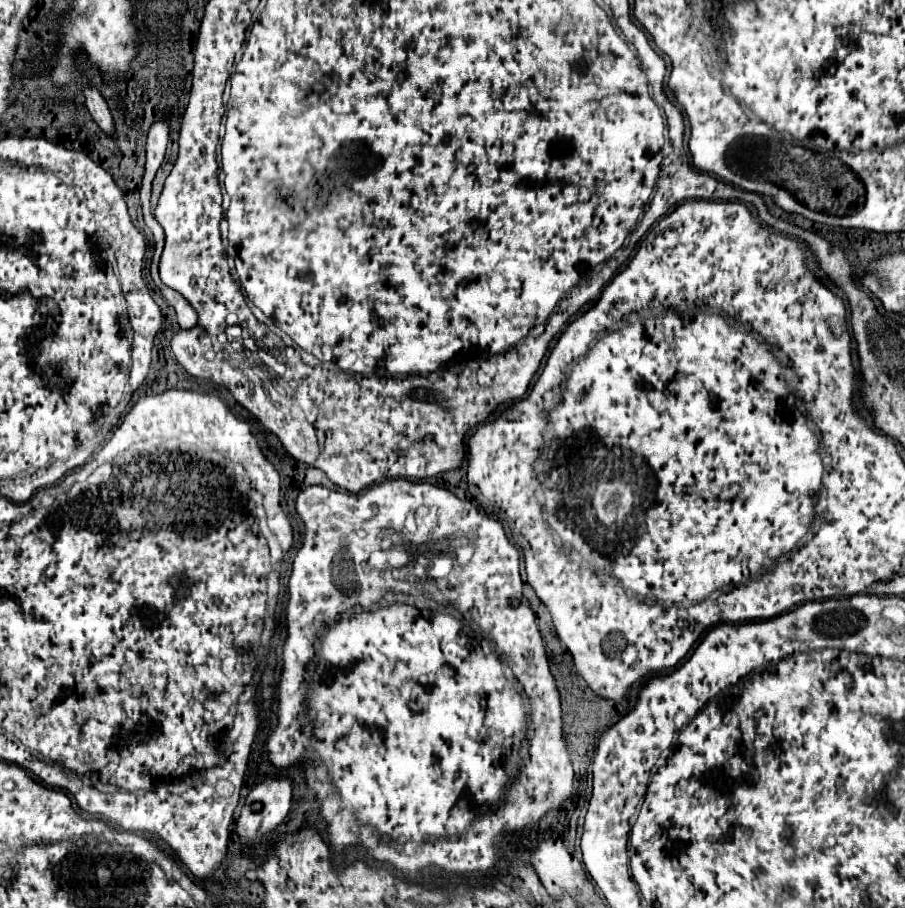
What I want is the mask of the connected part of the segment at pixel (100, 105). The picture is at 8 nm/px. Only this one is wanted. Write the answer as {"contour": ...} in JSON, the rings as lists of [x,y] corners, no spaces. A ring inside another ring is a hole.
{"contour":[[[85,87],[83,93],[85,93],[85,105],[87,105],[89,113],[93,115],[95,123],[101,127],[103,133],[107,133],[109,137],[115,137],[115,123],[113,123],[113,117],[109,113],[107,103],[101,97],[101,93],[95,87]]]}

